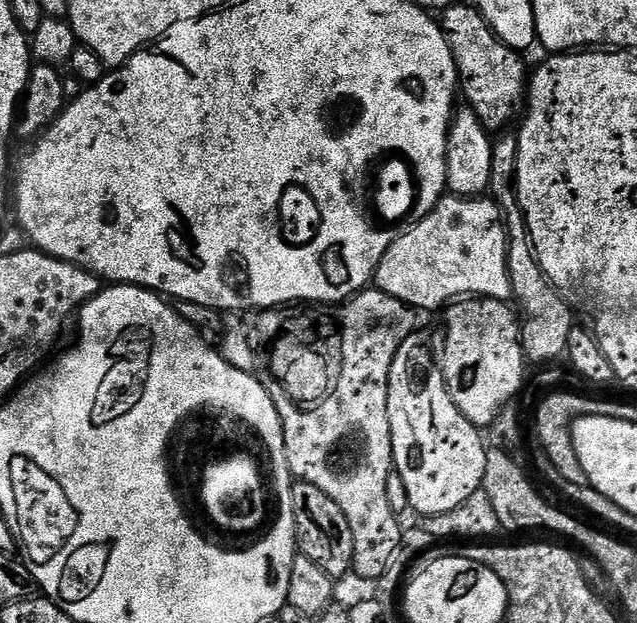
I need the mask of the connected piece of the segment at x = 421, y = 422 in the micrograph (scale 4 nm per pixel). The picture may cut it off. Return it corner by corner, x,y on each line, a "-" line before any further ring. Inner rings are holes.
406,334
404,341
395,353
395,361
389,374
389,392
387,393
387,417
391,421
391,445
393,446
393,466
403,479
403,485
409,494
409,506
418,511
418,516
447,513
471,493
482,490
481,482
487,465
487,443
481,440
482,432
451,401
451,393
445,384
438,360
425,348
425,339
421,335

